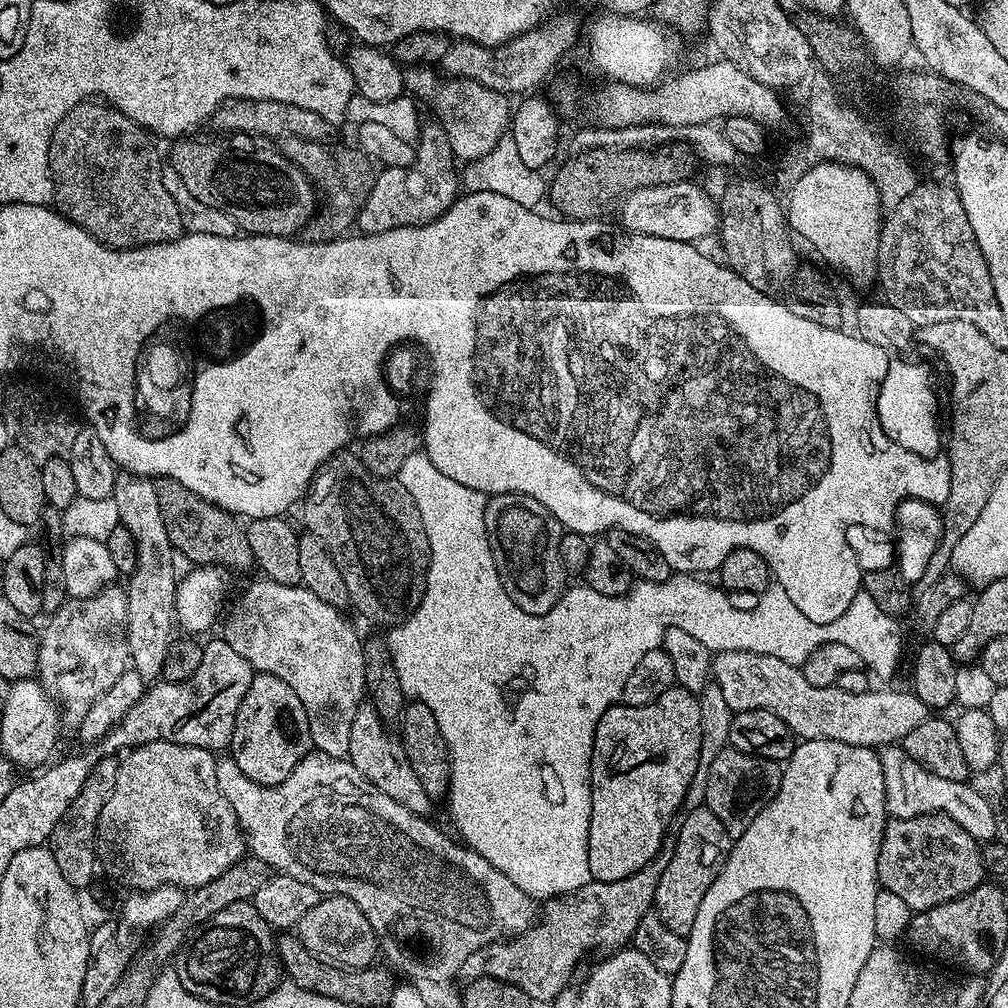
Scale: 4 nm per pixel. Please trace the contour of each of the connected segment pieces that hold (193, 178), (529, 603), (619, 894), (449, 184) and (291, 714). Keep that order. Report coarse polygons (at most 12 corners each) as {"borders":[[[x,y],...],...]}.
{"borders":[[[188,140],[170,166],[241,233],[295,237],[318,211],[272,142]],[[521,492],[482,526],[508,597],[531,616],[566,591],[562,529]],[[666,842],[618,882],[543,905],[527,932],[466,958],[465,977],[551,1002],[591,952],[631,941],[670,866]],[[438,122],[410,166],[377,175],[355,227],[438,219],[458,198],[458,161]],[[265,672],[238,706],[242,774],[280,784],[313,746],[298,694]]]}

